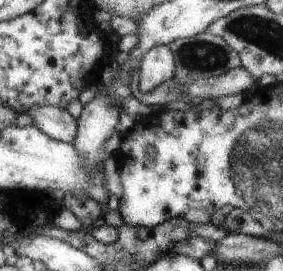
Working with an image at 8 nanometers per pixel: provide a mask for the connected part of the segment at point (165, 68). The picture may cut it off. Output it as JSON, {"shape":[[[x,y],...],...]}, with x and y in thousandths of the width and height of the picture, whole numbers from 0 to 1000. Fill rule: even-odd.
{"shape":[[[558,166],[558,173],[537,173],[530,188],[516,188],[491,232],[491,258],[481,317],[502,343],[537,336],[548,321],[611,292],[622,236],[601,173]]]}

